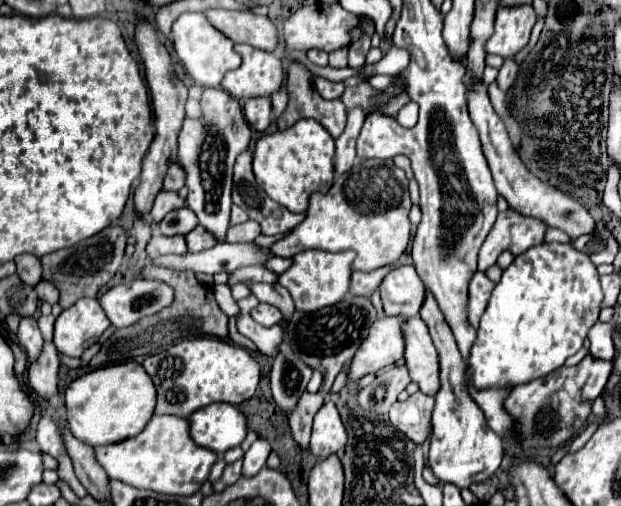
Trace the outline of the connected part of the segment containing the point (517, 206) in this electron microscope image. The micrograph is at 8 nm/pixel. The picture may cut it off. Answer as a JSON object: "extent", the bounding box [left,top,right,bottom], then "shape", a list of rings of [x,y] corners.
{"extent":[468,88,596,240],"shape":[[[474,88],[474,92],[468,92],[468,110],[470,110],[470,118],[472,118],[472,122],[474,122],[474,126],[476,126],[478,134],[480,134],[482,150],[484,150],[484,156],[486,156],[488,166],[492,170],[496,190],[498,190],[500,196],[506,198],[506,202],[510,204],[512,210],[516,210],[522,216],[538,218],[546,226],[564,230],[570,236],[570,240],[576,240],[576,238],[580,238],[584,234],[592,234],[594,232],[596,222],[580,202],[576,202],[574,198],[570,198],[564,192],[556,190],[554,186],[544,184],[542,180],[538,180],[536,176],[532,176],[528,172],[524,162],[514,152],[514,146],[512,146],[512,142],[508,138],[506,126],[504,126],[502,118],[494,112],[486,88]]]}

